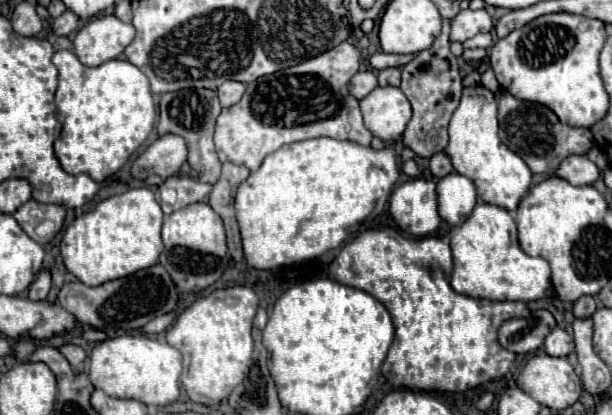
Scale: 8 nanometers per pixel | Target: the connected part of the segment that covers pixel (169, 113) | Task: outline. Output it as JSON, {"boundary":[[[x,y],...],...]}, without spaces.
{"boundary":[[[199,88],[199,90],[177,90],[177,92],[167,92],[161,96],[161,118],[157,124],[157,134],[177,134],[187,140],[187,164],[199,174],[199,180],[207,184],[215,184],[221,174],[221,160],[217,158],[215,146],[213,146],[213,130],[215,130],[215,120],[221,112],[221,104],[217,100],[215,90]]]}

